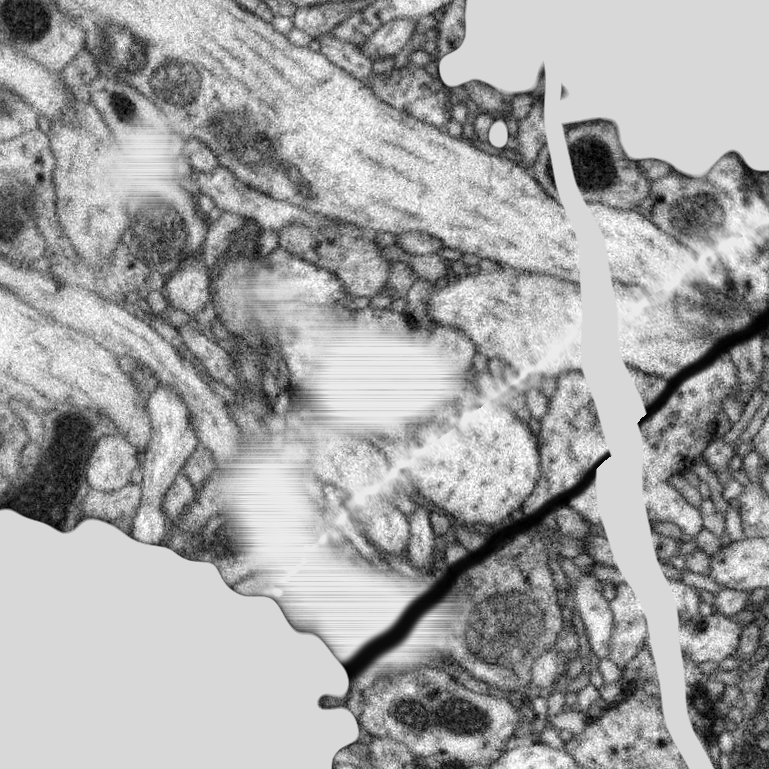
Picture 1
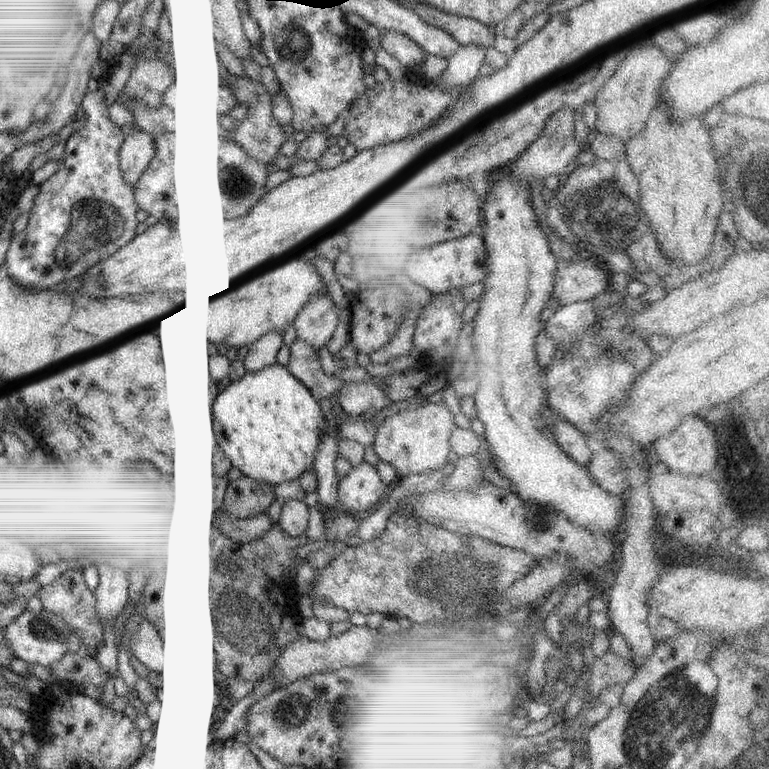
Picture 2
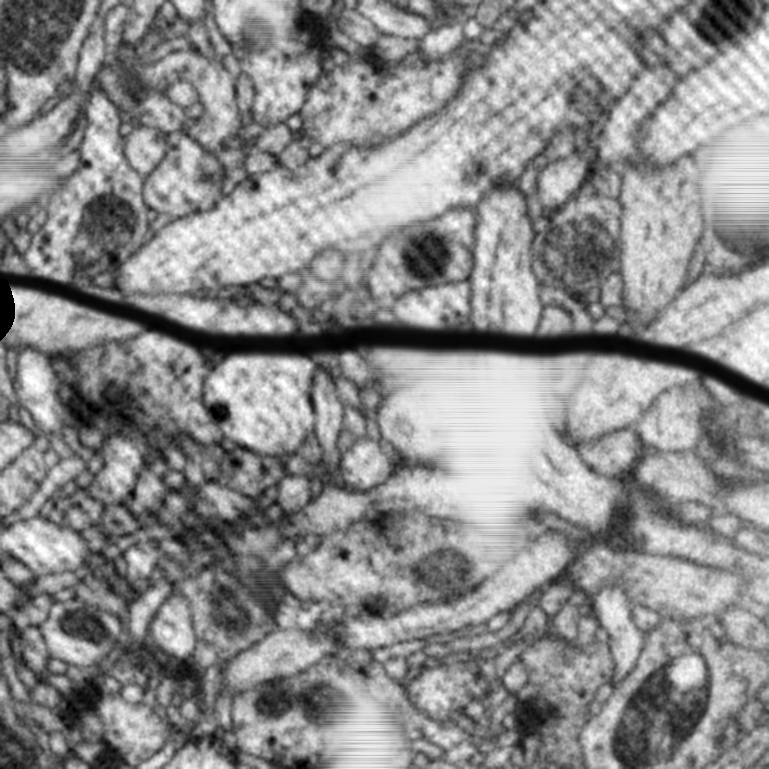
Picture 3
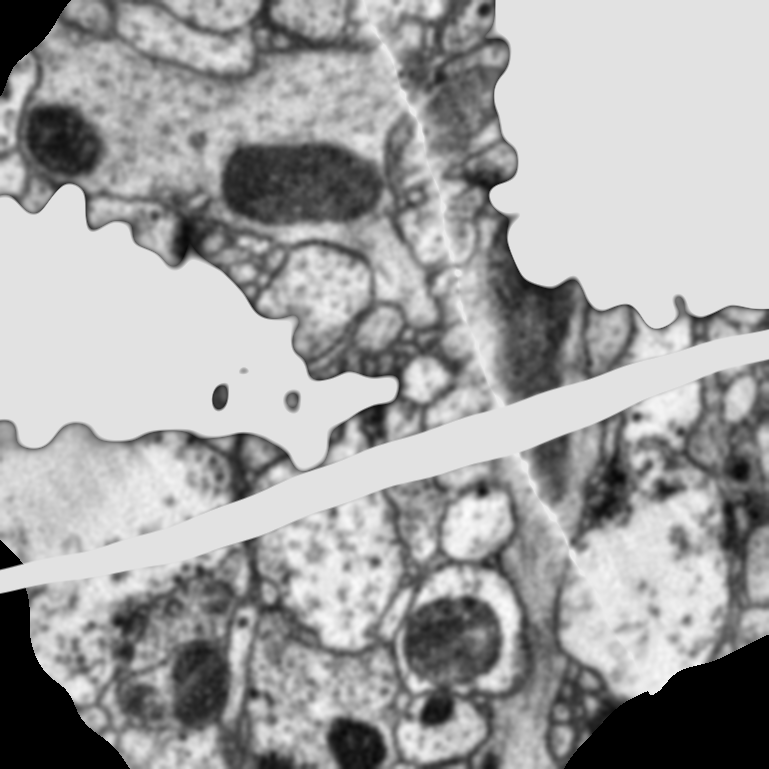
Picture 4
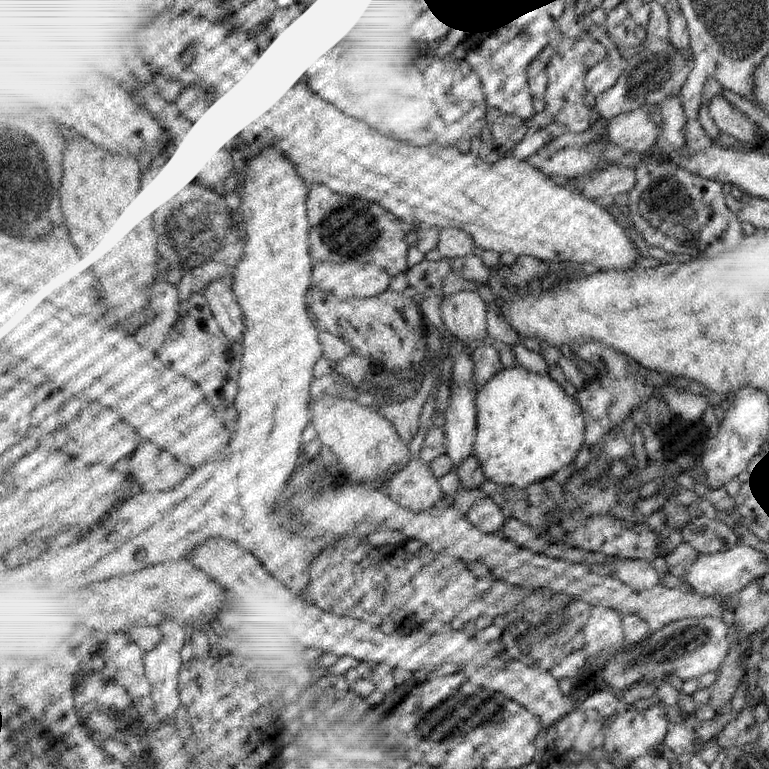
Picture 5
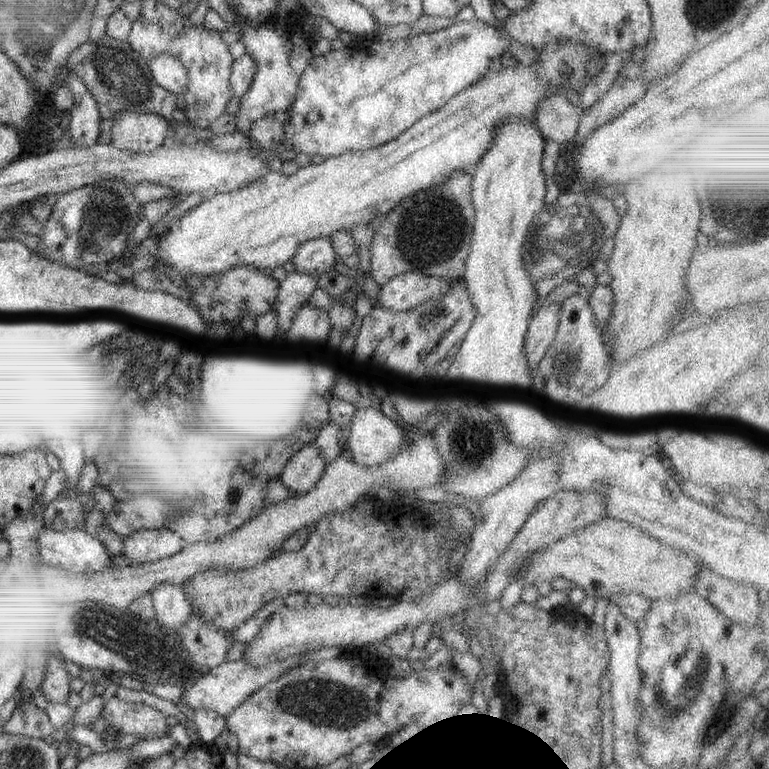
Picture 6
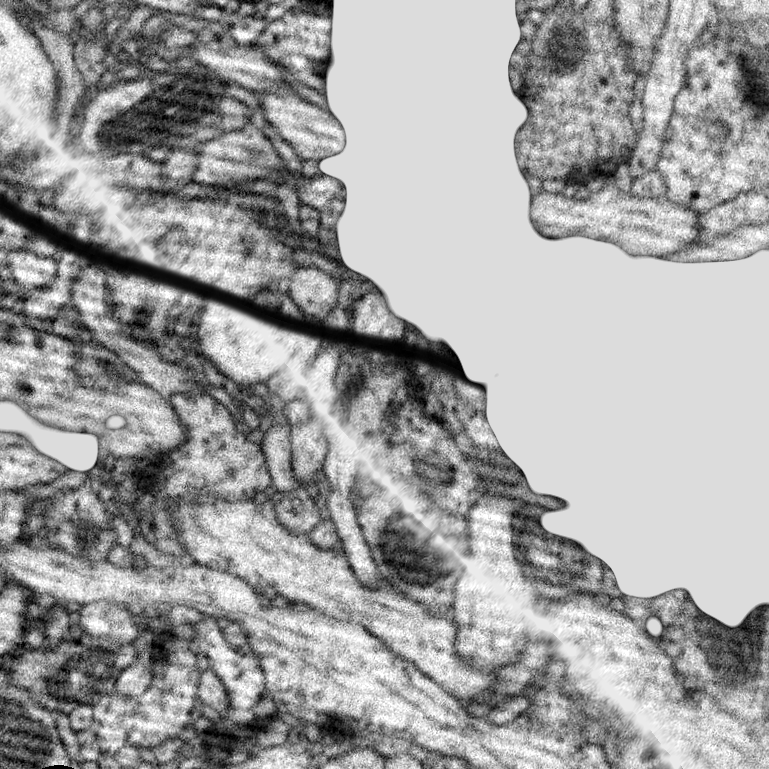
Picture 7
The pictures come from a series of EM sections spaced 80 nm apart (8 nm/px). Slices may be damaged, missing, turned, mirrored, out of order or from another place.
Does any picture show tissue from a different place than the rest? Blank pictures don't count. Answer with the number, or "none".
4

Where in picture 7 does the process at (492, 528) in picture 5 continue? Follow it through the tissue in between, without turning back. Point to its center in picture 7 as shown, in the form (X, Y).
(316, 294)

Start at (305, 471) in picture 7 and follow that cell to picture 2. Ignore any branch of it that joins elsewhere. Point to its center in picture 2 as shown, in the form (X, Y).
(317, 322)

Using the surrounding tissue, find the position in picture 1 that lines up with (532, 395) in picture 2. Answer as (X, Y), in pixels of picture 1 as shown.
(231, 409)

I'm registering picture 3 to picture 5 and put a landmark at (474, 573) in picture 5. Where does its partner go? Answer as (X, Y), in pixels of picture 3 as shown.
(305, 549)

